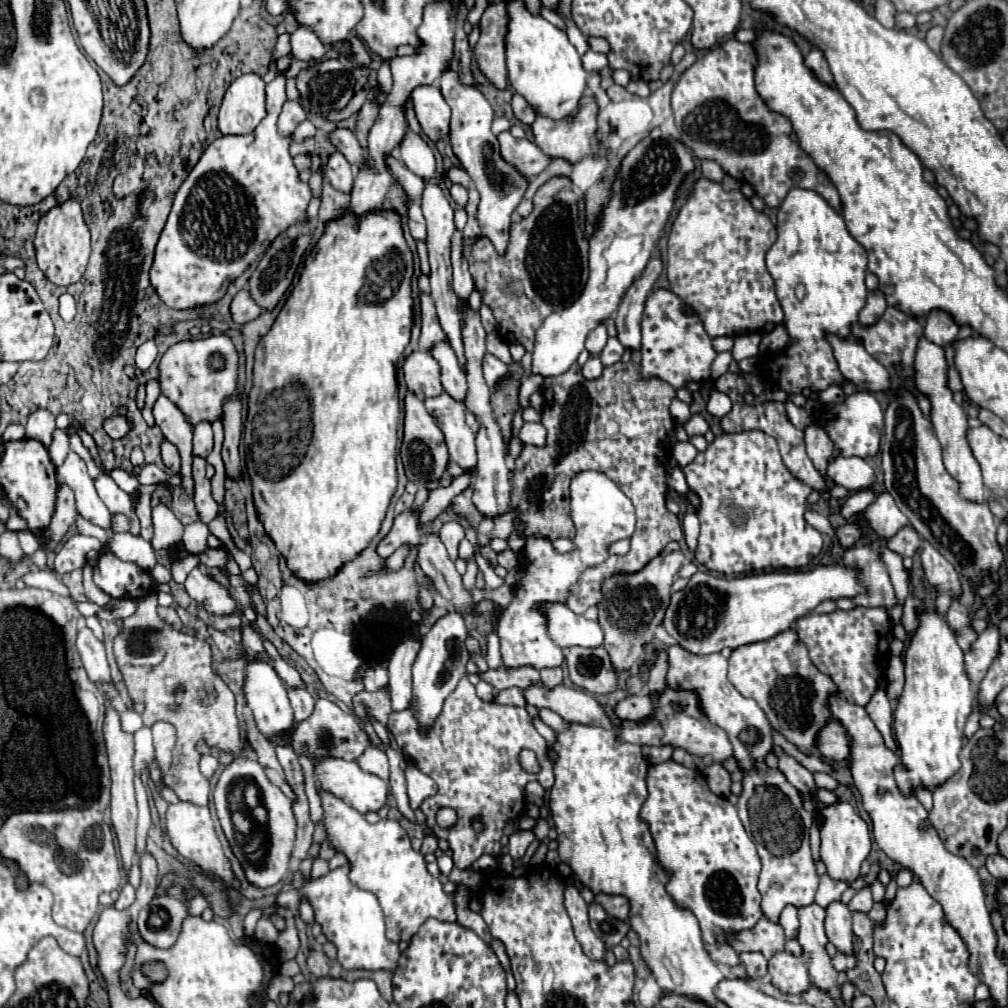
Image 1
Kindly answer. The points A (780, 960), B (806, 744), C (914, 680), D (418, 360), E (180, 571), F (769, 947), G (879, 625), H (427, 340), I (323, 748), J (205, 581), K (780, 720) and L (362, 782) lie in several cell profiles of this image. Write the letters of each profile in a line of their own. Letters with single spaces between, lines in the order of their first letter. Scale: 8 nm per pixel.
A
B K
C
D
E
F
G
H
I
J
L

